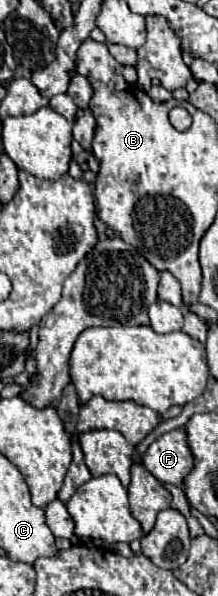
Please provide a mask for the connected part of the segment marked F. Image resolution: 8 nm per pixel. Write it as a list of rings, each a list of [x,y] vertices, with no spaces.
[[[176,429],[160,435],[144,453],[142,465],[158,481],[180,485],[194,467],[194,457],[186,443],[186,431]]]

